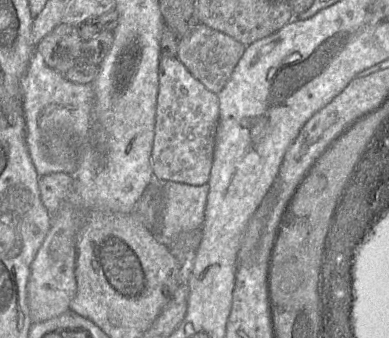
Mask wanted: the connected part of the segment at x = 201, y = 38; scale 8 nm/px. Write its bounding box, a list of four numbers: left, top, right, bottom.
[176,24,245,94]

